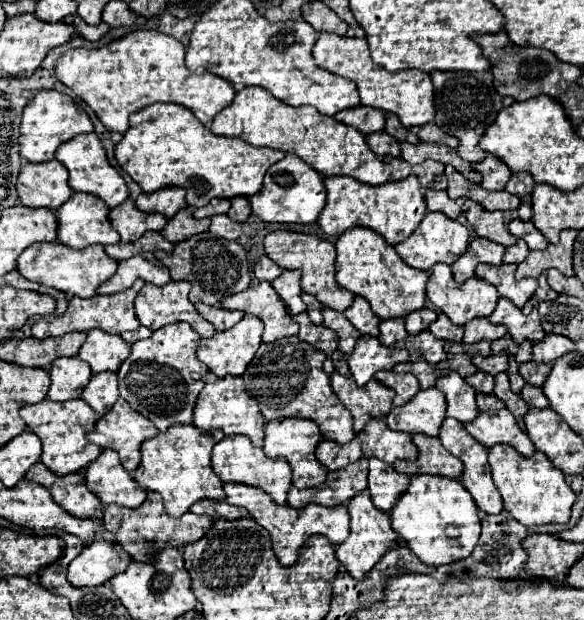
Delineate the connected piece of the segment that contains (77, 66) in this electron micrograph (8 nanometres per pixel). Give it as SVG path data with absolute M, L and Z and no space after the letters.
M133 31L101 49L73 49L57 59L55 73L61 83L95 111L109 131L119 133L129 129L131 113L159 101L185 105L207 125L235 97L233 85L223 77L205 73L203 69L189 71L185 67L185 47L157 31Z

